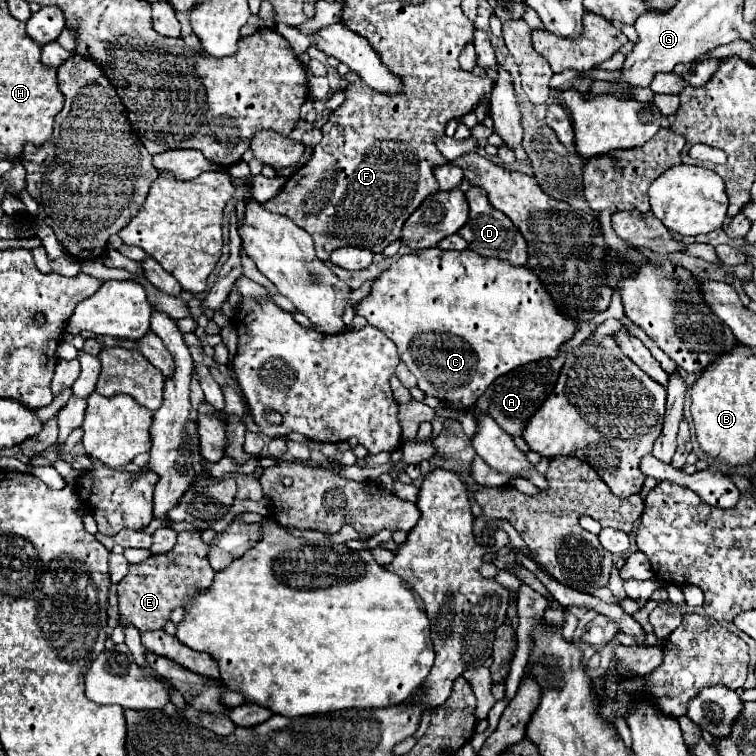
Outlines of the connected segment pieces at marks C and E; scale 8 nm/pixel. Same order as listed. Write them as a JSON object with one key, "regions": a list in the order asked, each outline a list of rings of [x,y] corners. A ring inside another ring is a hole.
{"regions":[[[[427,248],[401,256],[373,282],[369,296],[359,302],[359,314],[395,342],[399,358],[415,374],[417,386],[425,394],[447,402],[461,402],[467,408],[477,402],[495,378],[521,364],[557,358],[577,332],[577,320],[557,310],[533,270],[499,258],[483,258],[473,254],[473,250],[445,252]]],[[[181,532],[171,552],[149,556],[145,562],[129,564],[127,576],[117,584],[119,612],[139,630],[161,630],[173,608],[181,606],[199,590],[205,590],[213,582],[215,570],[207,562],[207,544],[199,534]]]]}

